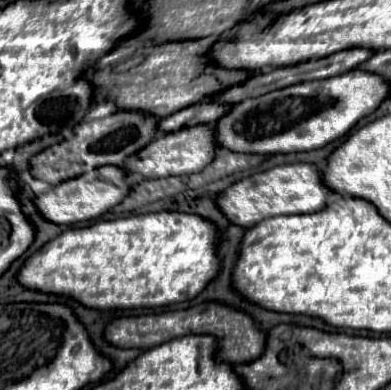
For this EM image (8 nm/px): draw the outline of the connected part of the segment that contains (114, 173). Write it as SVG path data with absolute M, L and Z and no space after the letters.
M101 167L91 173L83 173L75 179L61 181L59 185L51 187L49 191L37 195L33 201L37 211L43 215L43 219L55 223L55 225L73 225L81 221L93 221L107 213L113 205L117 205L129 191L127 173L119 167Z

